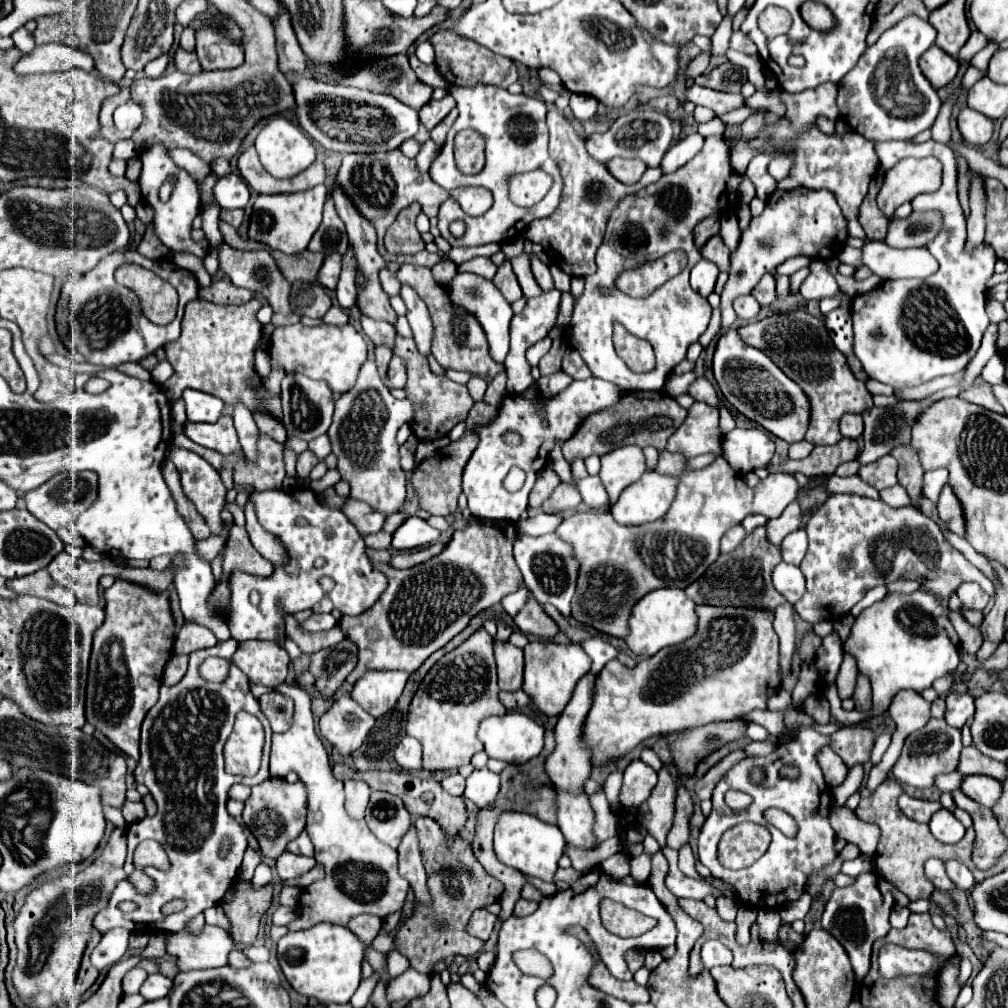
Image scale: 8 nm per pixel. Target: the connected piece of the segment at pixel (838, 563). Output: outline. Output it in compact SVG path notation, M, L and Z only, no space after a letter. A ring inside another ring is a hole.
M829 495L829 499L809 517L805 531L809 537L809 551L801 561L801 571L807 579L807 593L795 605L795 611L811 625L823 619L839 619L841 615L847 615L851 607L863 599L867 589L887 585L897 579L921 579L921 587L941 601L947 601L963 581L977 581L983 591L993 597L993 583L975 565L971 565L961 551L951 547L939 525L917 507L893 509L883 501L859 495Z

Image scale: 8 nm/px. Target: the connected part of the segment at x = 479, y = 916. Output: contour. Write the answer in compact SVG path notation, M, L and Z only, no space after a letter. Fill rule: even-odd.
M485 907L477 909L467 923L467 933L473 937L479 937L481 941L487 941L495 927L495 921L497 921L497 915L489 913Z

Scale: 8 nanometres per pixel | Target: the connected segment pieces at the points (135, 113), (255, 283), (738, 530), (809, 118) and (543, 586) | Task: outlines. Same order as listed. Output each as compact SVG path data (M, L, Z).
M129 99L125 105L115 109L115 127L117 129L137 129L141 125L141 117L143 117L143 109L139 107L139 103L135 103L133 99Z
M221 243L221 247L217 249L219 253L219 269L225 273L225 277L237 285L237 287L245 287L249 291L261 293L267 303L273 309L273 317L271 317L271 325L275 327L283 327L283 325L293 325L299 323L299 315L295 315L289 307L289 289L291 283L285 281L283 273L279 273L279 267L275 265L275 259L271 257L269 251L265 249L257 249L257 251L237 251L233 247L229 247L227 243Z
M743 525L731 527L731 529L723 535L723 539L721 539L721 553L731 553L743 539L745 539Z
M823 83L819 85L819 89L805 89L803 93L787 93L779 87L775 87L775 91L785 103L785 115L791 119L797 131L805 131L809 125L813 125L817 115L825 115L833 121L839 117L839 109L835 103L837 83Z
M519 531L515 541L515 561L523 573L527 589L533 593L533 597L539 603L555 605L563 613L563 617L571 615L571 597L575 593L579 563L573 559L571 547L567 543L559 541L555 533L543 535L543 537L529 537Z

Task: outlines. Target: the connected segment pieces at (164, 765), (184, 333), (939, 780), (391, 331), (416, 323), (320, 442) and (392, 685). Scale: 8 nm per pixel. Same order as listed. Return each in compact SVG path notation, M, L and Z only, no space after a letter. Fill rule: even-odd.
M229 639L225 643L217 643L211 649L201 649L189 653L189 669L185 677L173 685L161 685L159 701L153 709L145 715L141 727L141 757L135 767L135 781L143 783L157 803L157 815L145 817L135 821L127 827L127 843L129 853L125 861L125 873L133 873L133 851L145 839L157 839L169 855L169 871L159 871L155 867L145 867L145 875L153 879L153 889L149 893L139 893L129 879L121 881L109 901L109 907L103 909L95 917L95 929L99 933L107 933L115 927L123 927L131 933L157 933L167 931L175 933L181 931L189 919L203 913L207 907L217 905L233 879L243 861L243 853L247 849L247 835L243 825L239 825L225 809L227 791L235 783L243 785L259 785L261 781L269 779L269 747L271 747L271 727L267 717L259 709L259 701L249 691L249 679L241 669L231 665L231 673L227 681L209 683L199 677L199 665L215 655L231 661L237 649L237 641ZM239 711L247 711L255 715L263 729L265 729L265 745L263 745L263 759L261 769L255 777L243 779L229 775L223 767L223 745L233 731L233 721ZM221 837L233 837L233 847L227 857L219 857L219 841ZM173 899L183 899L185 909L173 915L163 917L161 907ZM121 901L135 901L139 909L133 913L121 913L117 907Z
M195 299L187 303L181 323L181 337L165 347L167 361L175 369L175 373L161 385L169 403L181 399L185 389L197 389L211 393L229 405L243 401L251 411L261 409L269 411L277 419L283 417L279 397L269 395L265 387L257 393L249 385L249 379L255 375L255 345L261 337L261 323L255 319L259 307L259 301L249 301L245 305L215 305Z
M941 773L939 777L935 777L935 787L939 791L953 791L953 789L959 789L959 783L961 783L961 775L959 773Z
M361 313L361 327L363 327L363 333L367 337L371 337L371 341L375 345L393 347L393 341L395 341L395 327L393 325L377 321L377 319L371 319L371 317Z
M401 285L401 299L407 305L407 321L413 329L417 347L423 355L429 355L431 351L431 339L433 339L433 329L431 329L431 317L427 311L427 305L423 303L423 299L409 287L409 285Z
M321 435L321 437L315 437L311 443L309 443L309 449L317 455L317 459L325 459L329 453L331 453L331 443L329 443L329 437L327 435Z
M369 671L353 687L351 699L355 699L375 719L391 711L401 697L401 691L409 675L403 671Z

